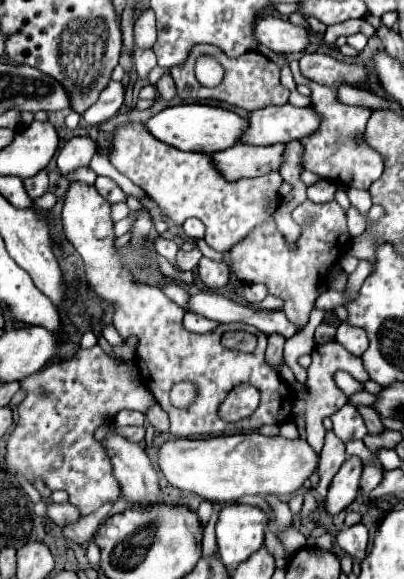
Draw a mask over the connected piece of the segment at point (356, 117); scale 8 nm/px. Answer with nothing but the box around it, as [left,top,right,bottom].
[290,59,384,189]

